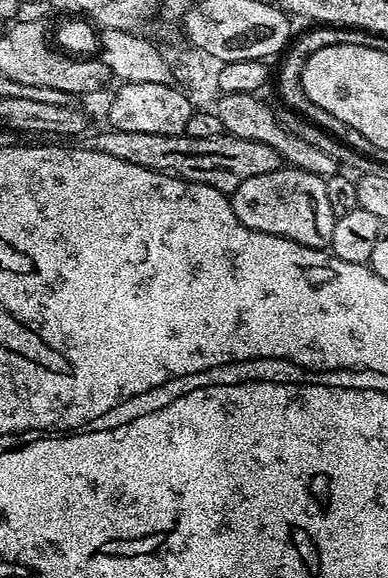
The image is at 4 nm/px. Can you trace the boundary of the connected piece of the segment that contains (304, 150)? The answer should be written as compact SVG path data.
M222 94L218 99L218 115L223 131L240 140L257 140L260 144L268 144L268 148L276 148L280 152L283 163L291 167L312 172L321 178L329 178L331 174L339 173L338 162L326 150L321 150L314 142L306 138L297 138L289 134L280 123L274 119L274 114L261 102L261 97L252 94Z

